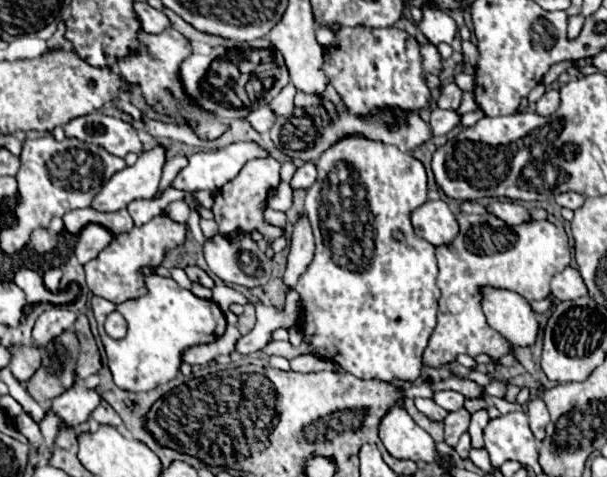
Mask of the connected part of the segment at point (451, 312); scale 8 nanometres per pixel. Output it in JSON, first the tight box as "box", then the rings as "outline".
{"box":[424,202,572,366],"outline":[[[462,202],[456,216],[460,224],[456,244],[436,248],[440,268],[438,288],[442,296],[438,300],[438,326],[424,352],[424,364],[428,366],[452,362],[458,354],[488,354],[490,358],[504,356],[510,344],[498,332],[490,332],[490,326],[482,322],[484,314],[478,288],[488,284],[514,290],[526,300],[544,300],[550,296],[550,278],[570,266],[572,260],[568,236],[560,224],[530,220],[518,226],[506,226],[478,202]]]}

